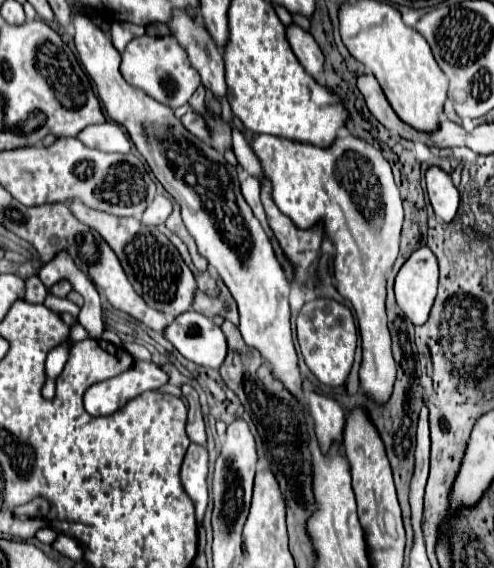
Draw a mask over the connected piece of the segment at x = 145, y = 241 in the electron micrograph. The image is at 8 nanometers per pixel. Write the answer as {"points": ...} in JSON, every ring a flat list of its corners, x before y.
{"points":[[76,200,70,202,70,210,82,224,96,230,110,244,110,248,118,256,130,284,144,298,144,302,148,306,152,306,172,318,190,310,194,290,196,290,196,280,194,280,190,268,184,264,178,250,174,248,174,244,158,228,144,226,136,218,120,218,120,216,112,216,106,212,96,212]]}

